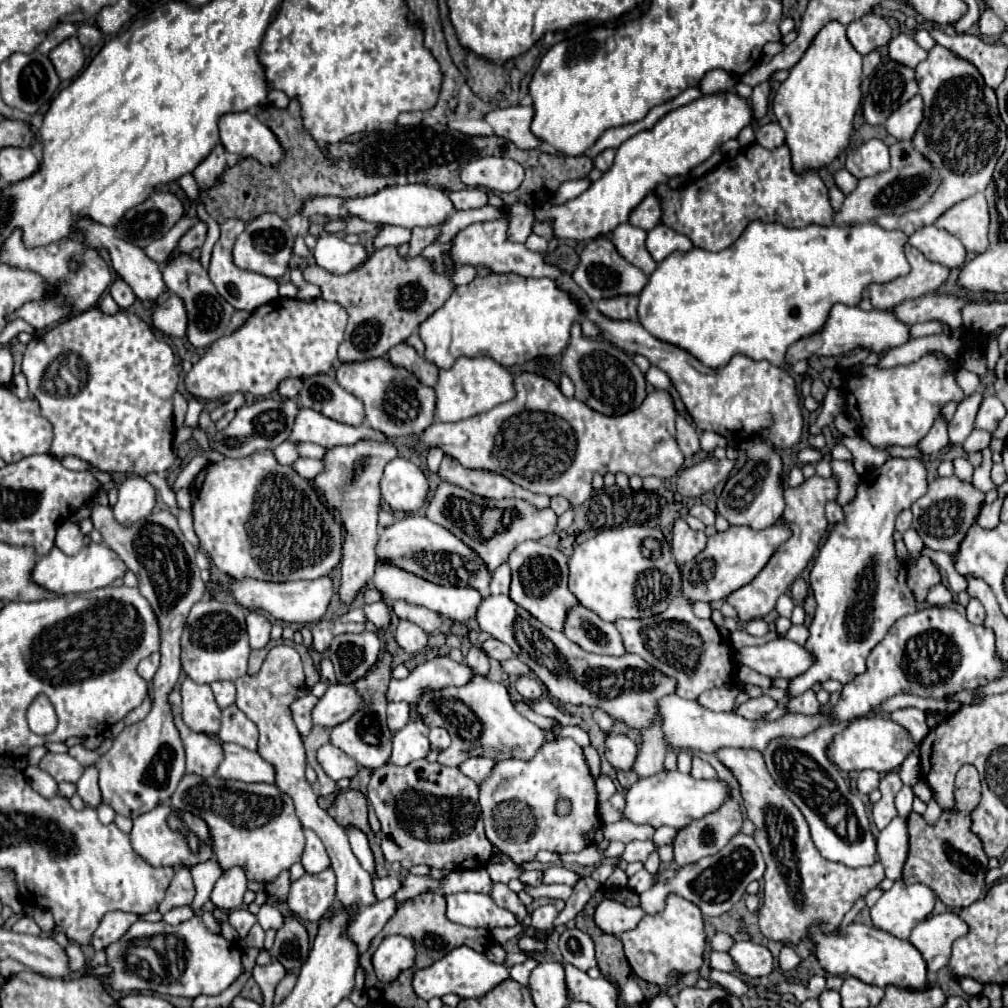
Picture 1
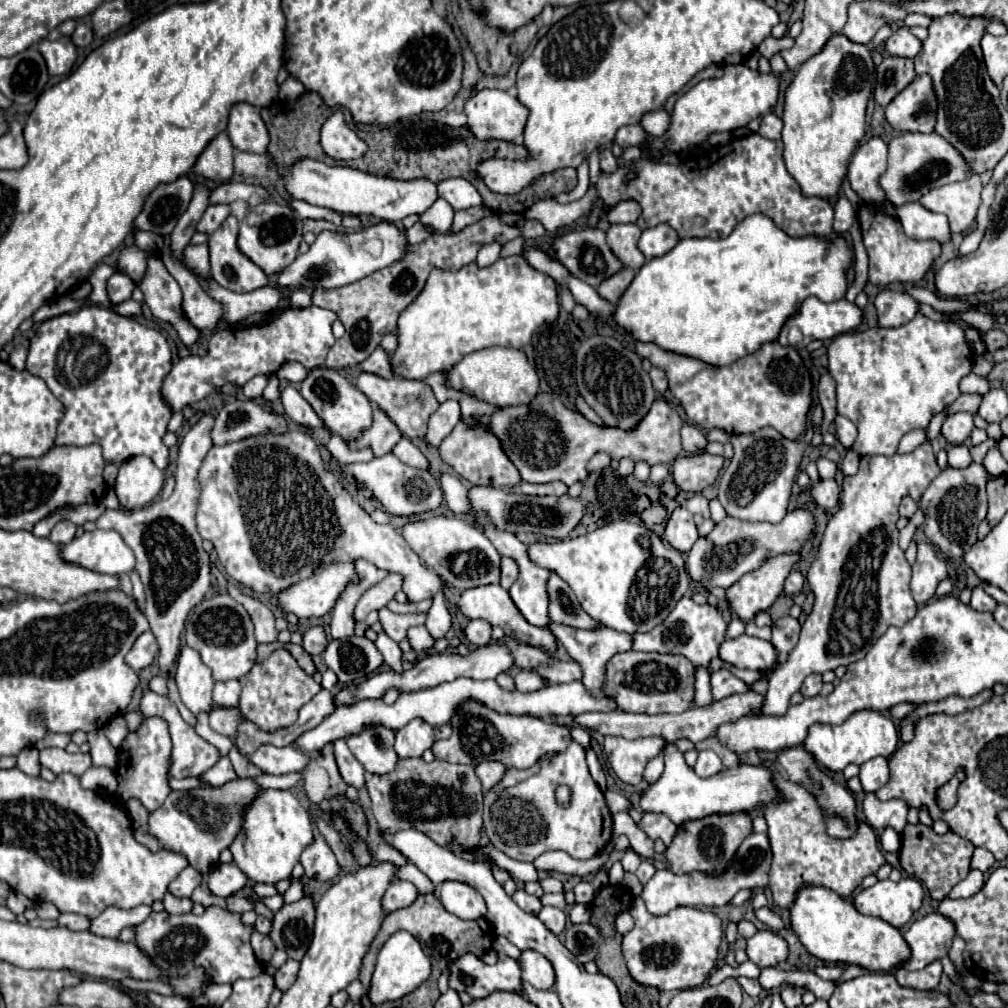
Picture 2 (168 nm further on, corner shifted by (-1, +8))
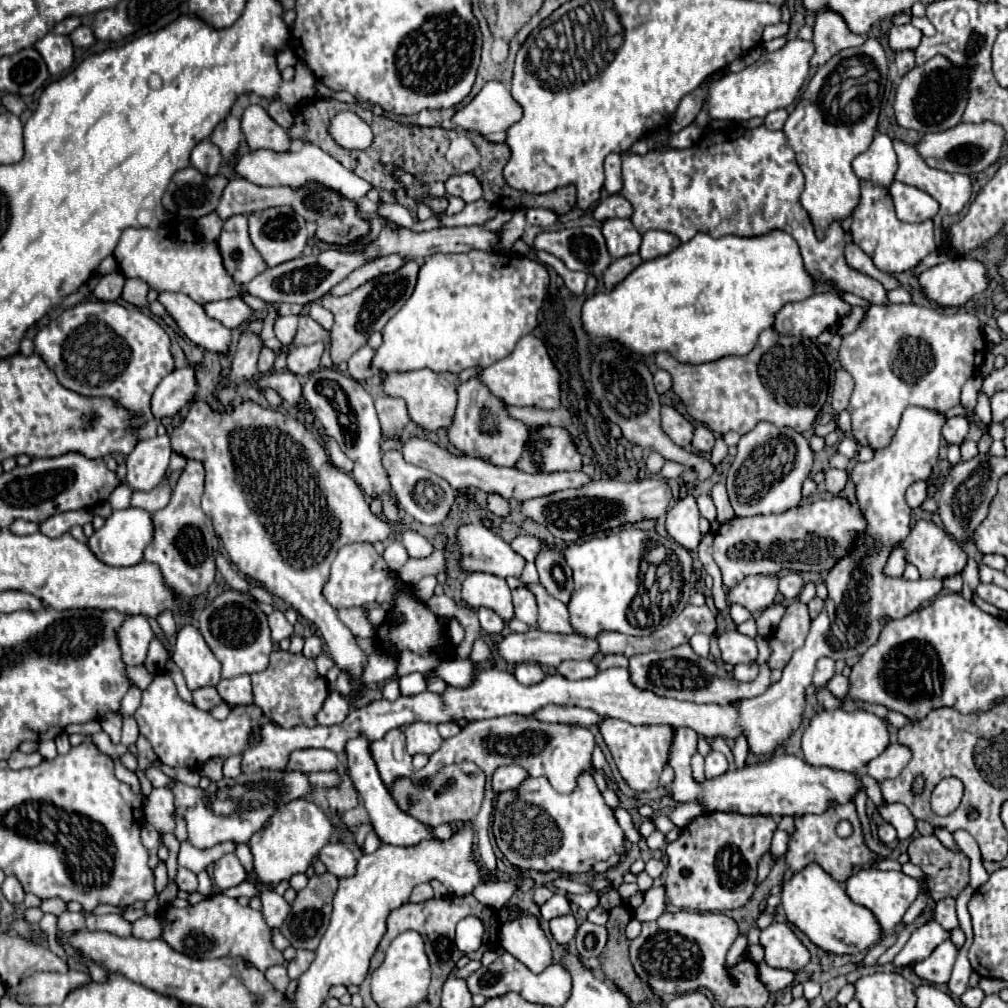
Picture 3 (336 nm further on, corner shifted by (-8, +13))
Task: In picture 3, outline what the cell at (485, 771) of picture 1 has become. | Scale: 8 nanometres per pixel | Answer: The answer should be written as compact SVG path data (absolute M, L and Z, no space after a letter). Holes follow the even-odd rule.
M515 764L501 766L493 774L493 790L497 794L503 790L517 790L527 778L529 778L529 774L521 766L515 766Z

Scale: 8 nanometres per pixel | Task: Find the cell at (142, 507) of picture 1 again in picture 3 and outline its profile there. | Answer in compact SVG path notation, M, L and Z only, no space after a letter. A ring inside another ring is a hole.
M155 436L139 440L133 452L127 456L127 486L131 490L151 490L155 488L169 466L171 446L169 436Z

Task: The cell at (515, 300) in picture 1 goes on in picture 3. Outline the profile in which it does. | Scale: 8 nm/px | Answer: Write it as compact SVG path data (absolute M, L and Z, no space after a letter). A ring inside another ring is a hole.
M471 250L467 254L431 254L423 258L417 286L411 298L381 330L383 342L371 360L373 368L385 374L429 368L433 372L459 374L465 368L487 368L513 352L521 336L535 330L535 314L539 312L549 288L549 274L543 264L519 254L497 254Z

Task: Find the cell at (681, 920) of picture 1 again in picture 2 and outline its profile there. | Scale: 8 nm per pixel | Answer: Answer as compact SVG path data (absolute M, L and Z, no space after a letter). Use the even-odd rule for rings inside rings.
M640 897L630 907L630 913L636 925L624 935L622 951L630 975L638 983L652 985L656 989L680 991L698 987L708 979L712 967L716 965L718 945L722 937L722 923L718 915L682 905L658 917L646 911Z

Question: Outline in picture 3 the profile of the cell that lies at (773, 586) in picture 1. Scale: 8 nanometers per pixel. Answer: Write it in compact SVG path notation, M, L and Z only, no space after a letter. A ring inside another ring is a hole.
M749 576L735 588L731 588L727 600L745 606L751 614L757 614L773 604L775 594L777 594L775 576Z

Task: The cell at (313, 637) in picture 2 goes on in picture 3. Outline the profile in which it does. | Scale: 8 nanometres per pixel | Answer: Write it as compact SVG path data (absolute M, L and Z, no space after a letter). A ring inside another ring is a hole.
M319 636L305 638L305 648L303 648L305 658L317 658L321 652L323 652L323 642Z

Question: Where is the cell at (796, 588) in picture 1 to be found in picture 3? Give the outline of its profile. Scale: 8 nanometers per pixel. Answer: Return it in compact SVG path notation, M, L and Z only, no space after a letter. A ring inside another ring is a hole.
M787 572L779 578L779 592L787 598L787 600L795 600L803 588L803 578L797 572Z

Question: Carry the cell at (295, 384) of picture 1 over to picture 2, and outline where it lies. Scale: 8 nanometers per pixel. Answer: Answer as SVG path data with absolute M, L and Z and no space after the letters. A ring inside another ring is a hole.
M276 373L270 375L270 381L268 381L268 385L266 385L266 389L264 389L262 395L264 395L264 399L270 401L270 403L274 403L274 401L280 399L280 379L278 379Z

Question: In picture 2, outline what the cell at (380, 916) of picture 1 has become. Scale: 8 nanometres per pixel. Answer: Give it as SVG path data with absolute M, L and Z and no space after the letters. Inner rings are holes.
M394 881L386 893L384 893L384 899L382 899L382 911L384 913L392 913L396 909L402 909L402 907L408 907L414 903L414 899L418 897L418 889L416 885L408 883L408 881Z

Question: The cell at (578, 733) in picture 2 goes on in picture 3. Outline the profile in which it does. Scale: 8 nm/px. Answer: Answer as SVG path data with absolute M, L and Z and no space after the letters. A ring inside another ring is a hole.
M595 745L595 748L592 754L592 762L597 770L603 770L603 772L605 772L605 776L607 776L609 780L613 780L613 782L615 782L615 778L613 778L613 772L611 772L611 768L609 768L609 764L602 750L599 750L598 745Z

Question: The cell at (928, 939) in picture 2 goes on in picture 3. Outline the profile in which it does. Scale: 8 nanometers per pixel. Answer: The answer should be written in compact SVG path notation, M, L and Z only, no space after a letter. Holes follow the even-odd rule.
M929 922L923 928L915 930L909 938L909 942L903 946L903 950L895 956L893 964L897 968L901 966L913 966L921 960L925 960L943 940L949 938L949 932L941 928L939 922Z

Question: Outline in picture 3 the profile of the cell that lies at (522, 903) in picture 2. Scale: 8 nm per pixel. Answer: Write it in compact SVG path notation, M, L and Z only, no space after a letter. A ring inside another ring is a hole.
M555 894L547 904L541 906L541 916L545 920L553 920L553 918L567 916L567 914L573 914L571 912L571 902L565 896L561 896L561 894Z

